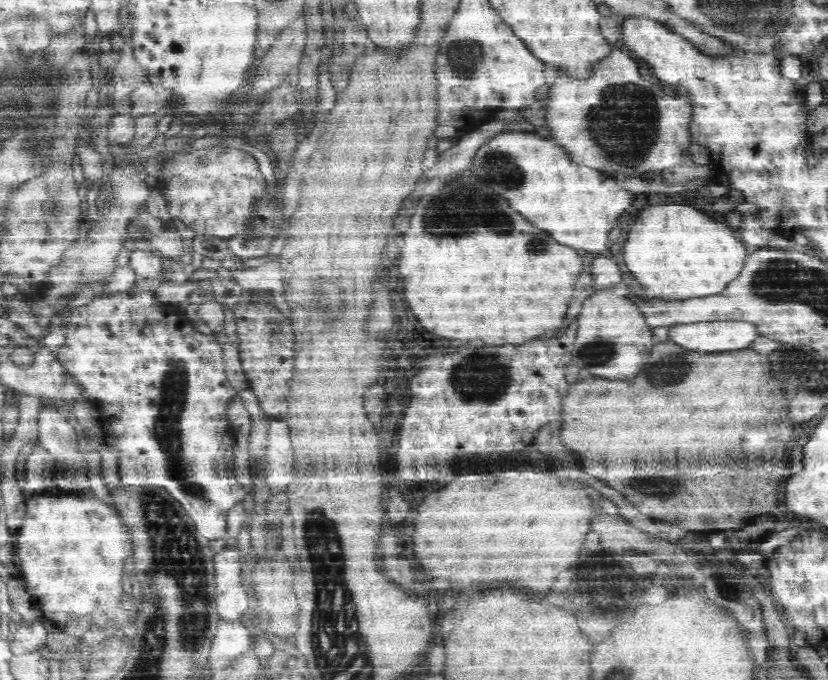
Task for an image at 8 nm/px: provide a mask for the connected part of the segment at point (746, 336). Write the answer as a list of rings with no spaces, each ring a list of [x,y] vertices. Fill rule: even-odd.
[[[716,320],[716,322],[678,322],[670,327],[670,338],[690,350],[718,352],[750,346],[761,336],[759,328],[746,320]]]

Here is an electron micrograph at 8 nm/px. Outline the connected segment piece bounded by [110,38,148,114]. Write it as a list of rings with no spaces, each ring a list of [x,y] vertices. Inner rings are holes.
[[[132,38],[126,42],[124,52],[120,56],[120,62],[116,64],[116,70],[113,70],[113,82],[110,89],[114,90],[114,101],[110,104],[113,107],[114,114],[122,109],[131,107],[134,90],[148,80],[148,70],[140,66],[138,59],[134,56],[132,50]]]

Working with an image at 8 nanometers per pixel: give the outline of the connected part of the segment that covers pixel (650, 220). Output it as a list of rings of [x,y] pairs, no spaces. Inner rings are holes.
[[[670,203],[647,207],[642,212],[642,224],[632,226],[629,232],[624,260],[628,272],[644,284],[646,296],[686,300],[720,294],[742,272],[744,258],[748,256],[746,246],[726,222],[718,222],[694,206]]]

